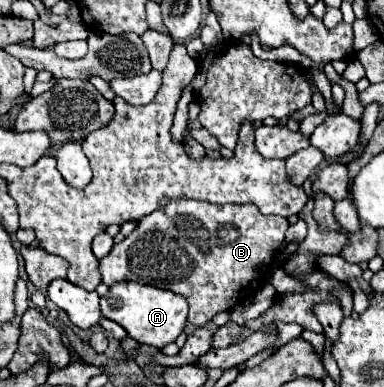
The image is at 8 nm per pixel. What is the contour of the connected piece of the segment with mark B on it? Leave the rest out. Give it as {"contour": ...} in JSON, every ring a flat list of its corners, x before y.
{"contour":[[170,199,164,207,144,215,136,229,100,261,98,269,106,285,118,281,136,281,168,289,186,297,190,305,188,321,196,327,206,325,216,313,238,305,240,295,250,287,256,291,266,281,274,265,274,251,282,243,288,229,288,219,276,215,262,215,254,205,214,205,198,199]]}

